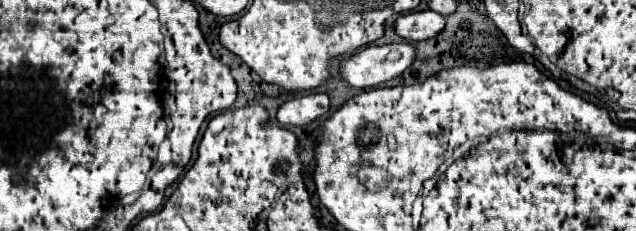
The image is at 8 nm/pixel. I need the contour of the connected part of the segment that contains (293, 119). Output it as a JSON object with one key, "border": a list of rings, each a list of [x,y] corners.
{"border":[[[311,92],[283,102],[277,110],[277,120],[283,126],[305,126],[329,110],[329,96]]]}

